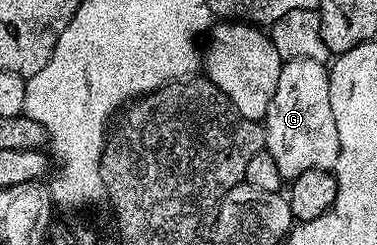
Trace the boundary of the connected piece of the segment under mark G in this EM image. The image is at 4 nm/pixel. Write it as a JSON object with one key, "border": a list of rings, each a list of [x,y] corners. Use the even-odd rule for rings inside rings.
{"border":[[[288,59],[277,80],[277,93],[267,110],[266,150],[277,161],[284,180],[296,179],[309,169],[334,172],[339,156],[337,121],[333,121],[333,105],[329,105],[328,68],[317,61]]]}

